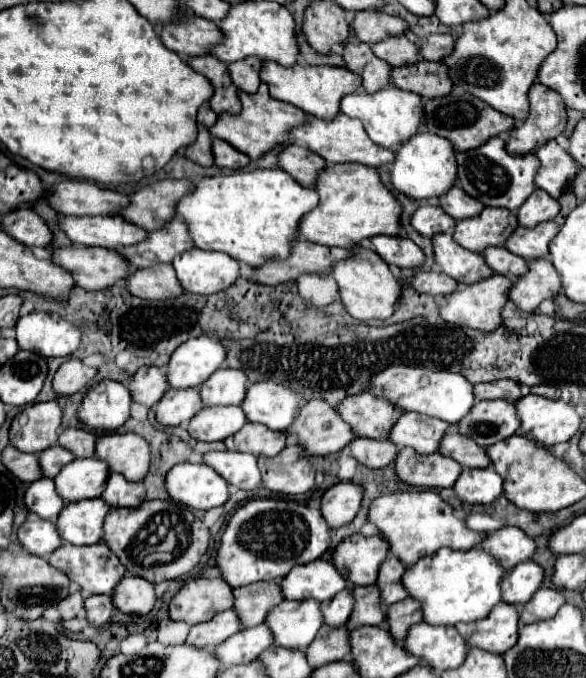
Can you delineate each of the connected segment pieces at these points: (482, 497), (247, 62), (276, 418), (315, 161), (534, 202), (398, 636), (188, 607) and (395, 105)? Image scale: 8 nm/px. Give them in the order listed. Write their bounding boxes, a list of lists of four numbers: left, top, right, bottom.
[[454,469,502,505],[228,57,262,93],[242,381,304,431],[278,143,326,187],[518,189,560,227],[386,597,424,641],[170,577,234,623],[340,85,422,147]]

